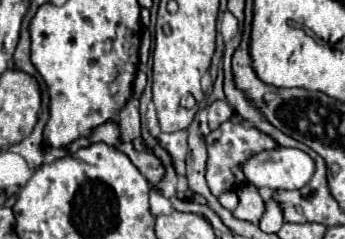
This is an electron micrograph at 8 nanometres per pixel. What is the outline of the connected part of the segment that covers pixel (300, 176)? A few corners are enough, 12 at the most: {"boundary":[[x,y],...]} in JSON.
{"boundary":[[274,147],[242,163],[258,189],[302,189],[314,161]]}

